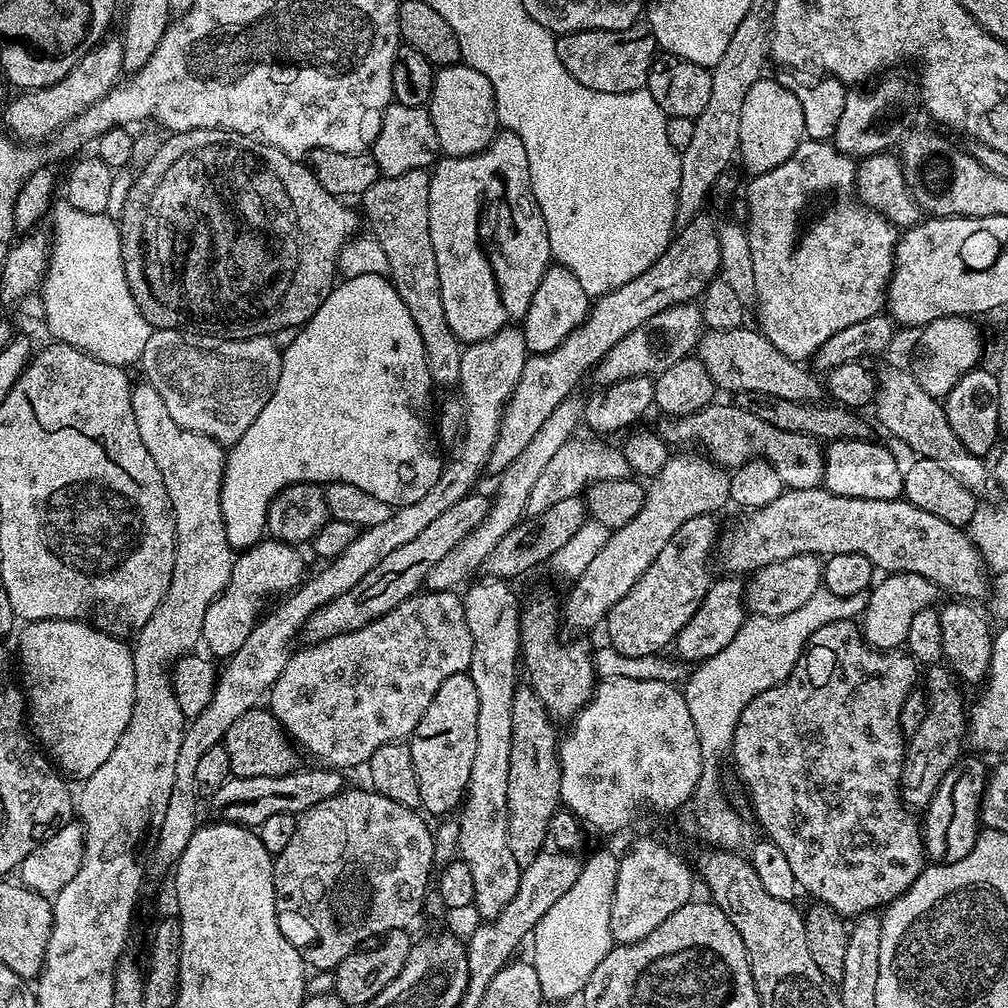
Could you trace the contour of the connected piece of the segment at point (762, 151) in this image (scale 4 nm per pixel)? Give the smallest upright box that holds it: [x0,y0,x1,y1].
[739,76,805,177]

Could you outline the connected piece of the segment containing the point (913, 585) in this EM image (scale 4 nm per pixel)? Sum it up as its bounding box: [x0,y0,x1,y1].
[862,572,942,650]

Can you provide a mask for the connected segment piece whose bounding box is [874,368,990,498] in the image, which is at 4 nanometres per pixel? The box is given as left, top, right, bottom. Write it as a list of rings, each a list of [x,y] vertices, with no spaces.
[[[888,368],[878,376],[878,387],[874,409],[880,424],[892,436],[897,436],[908,448],[916,451],[917,457],[938,462],[942,470],[954,474],[962,486],[966,486],[977,498],[984,498],[990,484],[990,468],[984,465],[985,461],[979,456],[970,454],[962,442],[958,442],[958,434],[950,430],[950,422],[946,418],[943,403],[937,397],[926,394],[922,386],[918,386],[916,377],[911,371],[900,368]]]

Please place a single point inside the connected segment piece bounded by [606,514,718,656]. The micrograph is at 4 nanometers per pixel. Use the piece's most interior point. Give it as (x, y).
(652, 613)

